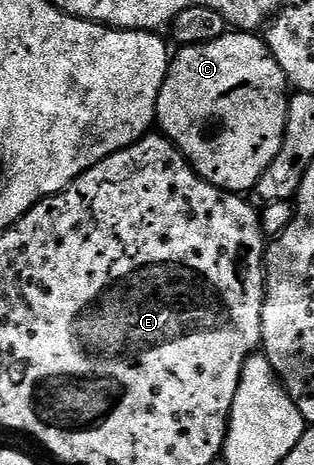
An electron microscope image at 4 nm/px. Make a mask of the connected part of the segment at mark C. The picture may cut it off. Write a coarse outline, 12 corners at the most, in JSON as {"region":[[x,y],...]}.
{"region":[[262,36],[170,58],[157,129],[247,195],[277,159],[289,86]]}

